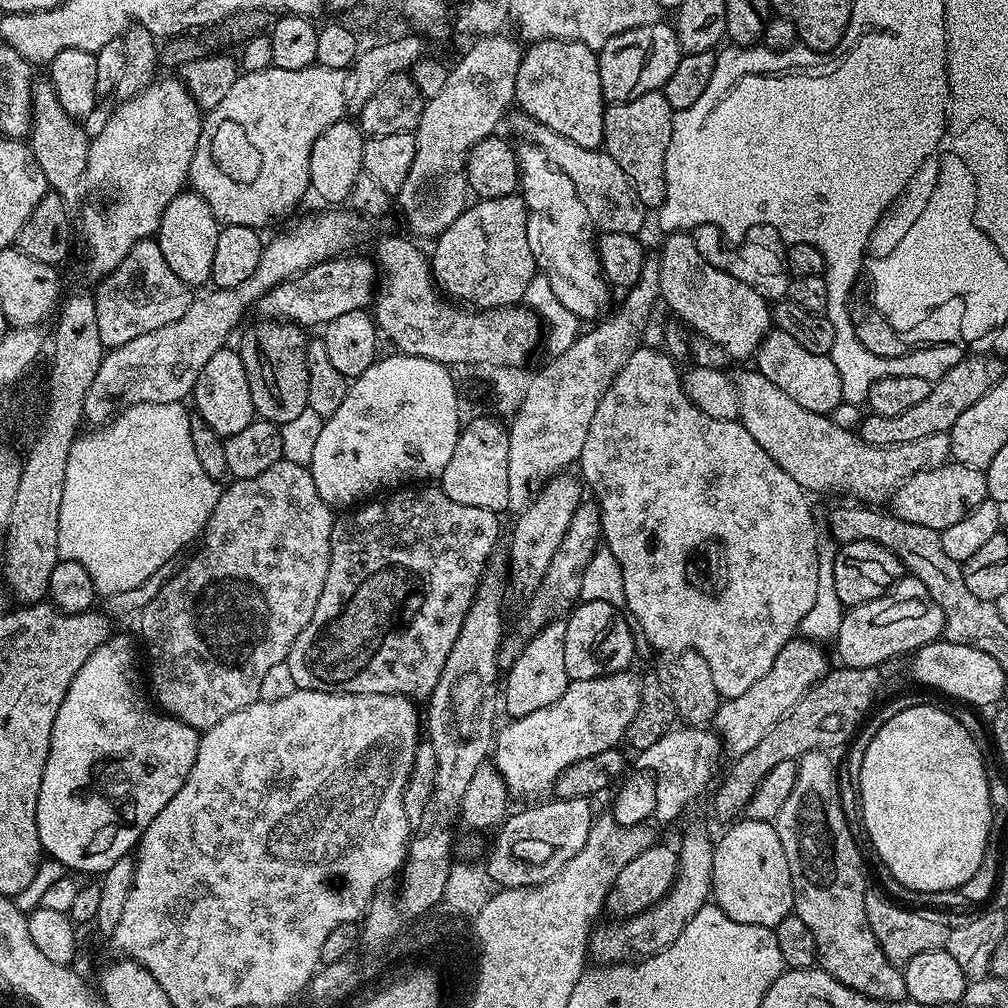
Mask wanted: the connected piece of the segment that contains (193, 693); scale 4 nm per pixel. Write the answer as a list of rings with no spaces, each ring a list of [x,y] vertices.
[[[279,460],[274,462],[274,466],[270,466],[270,470],[262,470],[262,474],[258,474],[254,478],[242,478],[241,480],[233,479],[232,485],[229,488],[225,487],[220,493],[218,498],[218,506],[214,506],[214,514],[210,514],[208,524],[205,526],[202,533],[202,539],[199,541],[200,549],[189,558],[188,564],[186,563],[181,567],[179,572],[175,572],[170,578],[170,582],[166,582],[166,586],[162,586],[162,590],[158,590],[158,598],[154,598],[154,602],[150,602],[150,606],[146,606],[146,610],[142,610],[138,621],[138,629],[140,628],[140,636],[144,639],[144,648],[148,651],[148,664],[152,667],[152,688],[150,684],[150,692],[154,697],[155,703],[167,715],[186,722],[192,728],[197,730],[207,730],[213,728],[218,722],[222,722],[222,718],[226,718],[230,714],[234,714],[238,710],[242,710],[246,706],[256,703],[260,699],[260,691],[262,690],[262,677],[279,664],[285,663],[288,659],[288,651],[290,646],[294,646],[294,638],[298,638],[298,634],[302,634],[302,630],[306,630],[306,622],[310,622],[310,618],[314,618],[314,606],[318,606],[318,597],[322,594],[322,586],[326,586],[326,574],[330,566],[330,554],[332,547],[330,546],[330,534],[332,533],[332,522],[334,519],[333,509],[328,507],[326,502],[322,502],[322,498],[318,498],[318,490],[314,487],[314,478],[312,477],[311,467],[303,464],[295,464],[289,460]]]

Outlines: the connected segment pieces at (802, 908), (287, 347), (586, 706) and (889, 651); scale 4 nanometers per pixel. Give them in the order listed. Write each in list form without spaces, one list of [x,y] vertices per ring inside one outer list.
[[[821,750],[799,757],[794,788],[774,821],[782,850],[786,850],[786,862],[790,862],[794,915],[810,926],[810,934],[814,934],[816,943],[816,959],[826,974],[863,996],[873,996],[875,1000],[902,1000],[908,994],[903,971],[892,964],[886,954],[882,954],[882,946],[878,946],[878,938],[874,938],[874,930],[870,930],[870,922],[866,918],[866,894],[870,890],[870,880],[866,875],[866,865],[860,858],[861,845],[854,835],[853,825],[848,825],[844,817],[846,804],[838,794],[837,765],[832,765],[828,756],[831,755]]]
[[[267,318],[259,322],[261,324],[252,324],[239,333],[241,336],[238,351],[242,358],[242,366],[246,366],[246,378],[250,382],[250,398],[254,398],[254,410],[257,417],[268,420],[272,424],[281,425],[290,422],[293,418],[298,418],[298,414],[302,414],[302,410],[308,408],[309,337],[304,336],[305,329],[299,324]]]
[[[625,670],[609,676],[573,680],[566,686],[566,694],[562,694],[558,702],[542,706],[542,710],[534,710],[534,714],[509,719],[509,724],[497,731],[491,759],[497,774],[504,779],[505,786],[515,799],[517,796],[520,800],[528,800],[524,802],[536,802],[547,797],[556,787],[558,774],[562,774],[566,766],[582,762],[582,758],[590,758],[590,754],[602,754],[602,750],[610,750],[623,741],[640,701],[640,676],[632,674]]]
[[[908,574],[893,584],[886,594],[848,608],[838,627],[834,646],[840,655],[839,663],[845,668],[880,668],[903,652],[915,653],[917,648],[941,639],[943,631],[944,615],[938,602],[930,598],[922,582]]]

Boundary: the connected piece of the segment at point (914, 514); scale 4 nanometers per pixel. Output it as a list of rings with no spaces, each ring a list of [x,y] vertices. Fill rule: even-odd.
[[[945,462],[939,468],[925,468],[907,480],[892,497],[890,512],[891,515],[906,522],[914,522],[918,526],[930,526],[930,530],[941,533],[946,526],[954,526],[954,522],[966,518],[966,514],[970,514],[974,506],[978,506],[986,499],[988,499],[988,487],[981,469]]]

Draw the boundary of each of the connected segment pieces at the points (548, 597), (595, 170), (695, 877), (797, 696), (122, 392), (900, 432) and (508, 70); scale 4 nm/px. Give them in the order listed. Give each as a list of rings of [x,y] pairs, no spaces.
[[[582,502],[574,510],[574,518],[570,518],[570,526],[558,550],[550,558],[548,573],[541,578],[534,591],[527,597],[528,605],[521,610],[520,617],[516,620],[516,632],[521,636],[521,640],[508,638],[500,645],[498,664],[501,669],[507,670],[514,663],[516,655],[522,651],[525,642],[531,636],[538,634],[546,624],[557,619],[561,614],[567,613],[580,600],[580,579],[601,540],[599,507],[592,502],[589,504]]]
[[[517,113],[510,126],[514,133],[521,139],[531,144],[536,144],[552,165],[562,170],[570,182],[574,183],[578,192],[578,198],[585,206],[593,227],[601,233],[641,233],[646,215],[643,205],[636,198],[636,193],[630,186],[628,179],[622,172],[622,168],[610,158],[608,152],[602,148],[590,148],[579,146],[576,142],[563,138],[549,127],[542,126],[536,120],[532,120],[524,113]]]
[[[692,828],[678,843],[678,863],[676,865],[676,880],[672,883],[672,889],[657,904],[652,904],[646,910],[642,910],[637,916],[623,917],[616,924],[608,924],[605,928],[593,927],[592,935],[588,939],[588,953],[591,963],[596,966],[607,966],[609,964],[622,964],[643,960],[645,956],[658,954],[663,948],[668,948],[682,934],[686,922],[702,910],[704,904],[709,903],[712,895],[712,850],[714,847],[713,837],[708,837],[704,828]]]
[[[793,638],[778,650],[778,658],[774,658],[774,666],[746,694],[738,694],[738,698],[724,700],[716,711],[714,731],[729,757],[735,758],[746,754],[746,750],[754,750],[758,742],[792,709],[794,702],[798,702],[810,691],[824,675],[830,671],[828,656],[823,652],[821,645],[812,639]]]
[[[348,210],[324,211],[328,212],[310,216],[294,225],[289,232],[274,237],[272,241],[269,239],[258,262],[258,270],[254,270],[242,286],[216,288],[205,296],[197,295],[178,322],[158,326],[158,330],[150,330],[150,334],[142,334],[122,346],[105,351],[102,366],[98,366],[98,374],[94,374],[94,382],[90,382],[90,390],[84,399],[83,419],[92,423],[89,425],[103,426],[116,415],[118,406],[187,401],[198,382],[198,374],[202,374],[202,366],[206,366],[207,360],[229,343],[228,335],[241,327],[240,319],[247,314],[251,304],[253,307],[274,286],[291,276],[349,251],[356,227],[362,224],[361,217]]]
[[[991,355],[957,359],[956,364],[946,374],[942,374],[942,378],[934,381],[930,394],[926,394],[926,399],[910,406],[910,410],[902,410],[902,414],[865,415],[860,421],[858,435],[870,446],[889,448],[906,442],[918,442],[918,438],[930,438],[930,434],[951,433],[954,422],[958,422],[962,410],[970,410],[970,406],[974,406],[974,402],[978,402],[978,398],[982,398],[986,390],[993,388],[1005,376],[1005,361],[999,355]]]
[[[497,34],[471,42],[464,60],[451,65],[446,86],[442,86],[434,98],[425,100],[422,118],[414,133],[414,162],[410,165],[410,174],[406,174],[406,182],[402,182],[402,190],[394,196],[395,207],[400,207],[407,231],[413,237],[439,236],[468,207],[468,152],[499,129],[496,127],[504,111],[513,107],[516,99],[521,41],[508,34]]]

